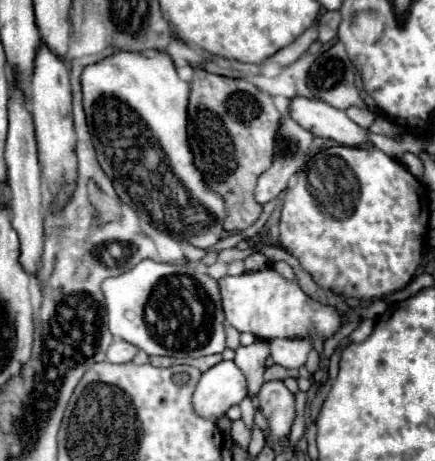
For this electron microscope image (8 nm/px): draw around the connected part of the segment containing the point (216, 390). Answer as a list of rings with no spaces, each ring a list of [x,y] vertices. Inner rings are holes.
[[[221,361],[201,375],[193,393],[193,409],[199,417],[217,421],[245,397],[247,387],[241,369],[233,361]]]

